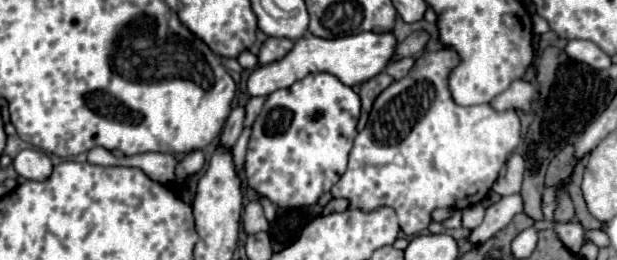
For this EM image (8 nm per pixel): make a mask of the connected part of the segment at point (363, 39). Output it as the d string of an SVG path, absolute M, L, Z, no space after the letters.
M305 32L305 36L295 40L291 52L287 52L287 56L283 56L283 60L275 60L275 64L257 66L247 80L247 90L251 96L267 96L279 88L291 86L293 82L297 82L313 72L329 72L329 74L337 76L341 82L345 82L347 86L355 86L363 80L377 76L389 64L395 44L397 44L397 40L391 32L389 34L361 32L355 36L343 36L343 38L335 38L335 40L323 40L323 38L317 38L309 32Z

